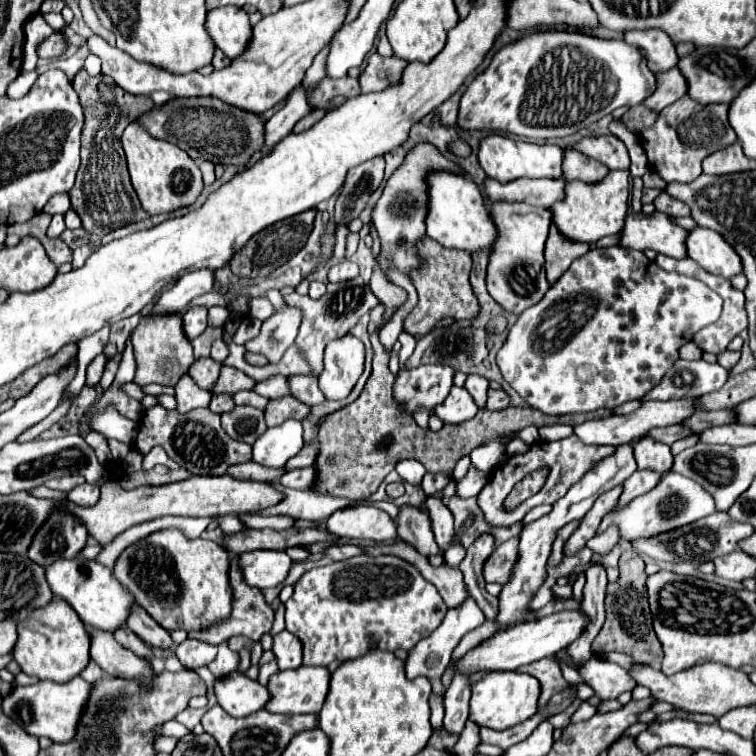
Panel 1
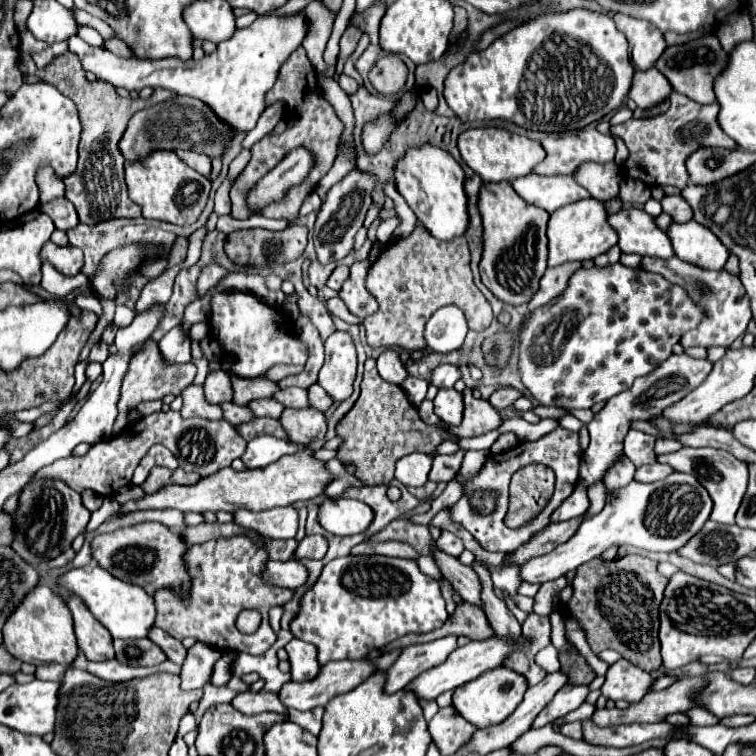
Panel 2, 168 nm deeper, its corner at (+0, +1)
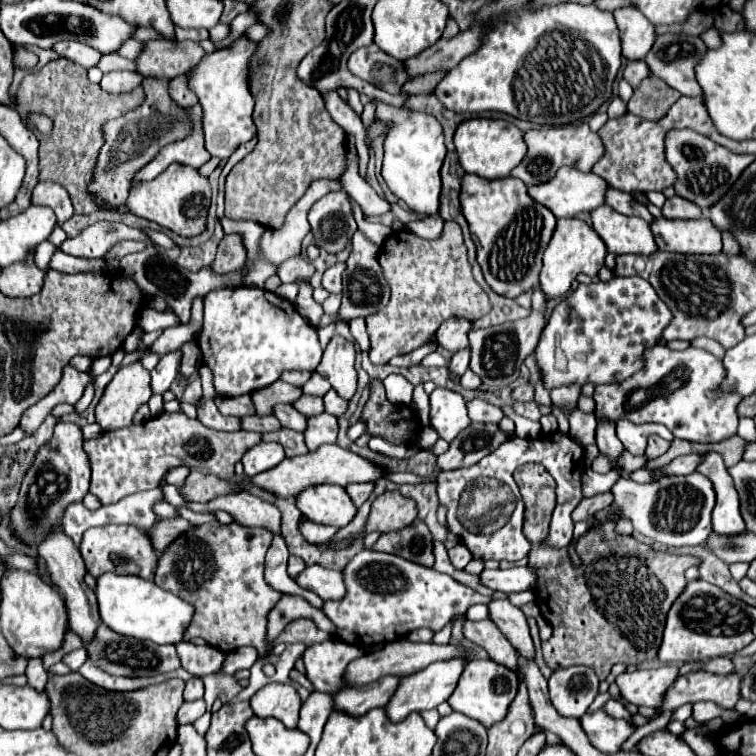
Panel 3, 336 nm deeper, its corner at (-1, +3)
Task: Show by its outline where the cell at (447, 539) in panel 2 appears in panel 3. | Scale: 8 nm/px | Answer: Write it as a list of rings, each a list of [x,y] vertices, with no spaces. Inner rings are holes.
[[[459,543],[459,545],[455,545],[453,549],[449,549],[449,559],[451,559],[451,563],[453,563],[457,569],[465,569],[467,563],[471,561],[471,551],[465,549],[463,543]]]

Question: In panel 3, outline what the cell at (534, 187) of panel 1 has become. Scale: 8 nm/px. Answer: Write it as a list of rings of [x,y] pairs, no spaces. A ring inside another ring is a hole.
[[[561,167],[551,181],[529,187],[529,195],[537,203],[549,207],[553,211],[553,215],[557,219],[561,219],[561,217],[575,217],[581,211],[593,211],[593,209],[597,209],[599,205],[605,203],[607,189],[609,189],[609,183],[605,183],[605,179],[601,179],[599,175],[595,175],[591,171],[583,173],[583,171],[577,171],[573,167]]]

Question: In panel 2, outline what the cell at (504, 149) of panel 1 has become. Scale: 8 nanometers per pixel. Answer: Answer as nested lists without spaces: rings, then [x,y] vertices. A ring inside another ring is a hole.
[[[480,127],[464,131],[458,137],[458,149],[468,167],[474,169],[484,183],[498,183],[498,181],[512,183],[514,179],[532,173],[532,169],[544,159],[544,147],[538,141],[532,141],[524,135],[508,133],[506,129],[498,127]]]

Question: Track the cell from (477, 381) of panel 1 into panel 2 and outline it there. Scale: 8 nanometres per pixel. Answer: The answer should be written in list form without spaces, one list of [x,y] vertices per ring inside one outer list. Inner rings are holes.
[[[464,389],[464,417],[459,426],[448,425],[448,432],[458,437],[476,437],[496,429],[502,419],[488,399],[476,399],[472,389]]]

